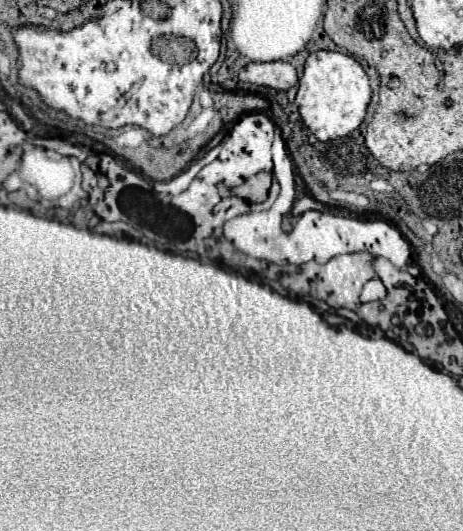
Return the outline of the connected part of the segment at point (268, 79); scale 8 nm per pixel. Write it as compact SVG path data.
M265 62L265 64L247 64L239 72L241 82L267 86L275 90L289 90L297 84L297 72L289 62Z

